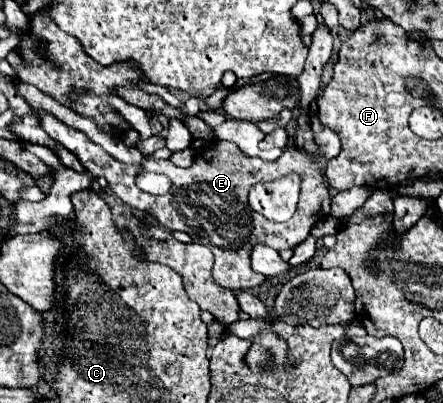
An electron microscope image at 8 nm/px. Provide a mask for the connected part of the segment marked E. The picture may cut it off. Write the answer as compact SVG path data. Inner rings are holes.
M38 110L38 120L42 128L64 148L68 148L82 166L92 176L106 178L112 192L128 206L142 210L144 214L158 220L160 226L168 230L182 230L192 236L196 244L204 244L212 250L216 262L214 262L214 280L222 288L228 290L248 290L254 286L260 286L266 278L256 274L250 268L250 250L254 244L268 244L274 250L286 250L296 248L302 244L310 228L330 216L330 192L324 182L322 170L304 150L300 148L288 148L282 152L282 156L274 162L262 160L262 158L250 158L246 156L234 142L218 142L202 150L202 154L194 160L190 168L174 166L170 160L156 160L156 158L144 158L140 166L124 164L116 158L112 158L102 146L94 144L88 136L84 136L80 130L74 130L60 120L56 120L52 114ZM140 172L160 172L166 174L172 180L172 188L166 196L152 196L142 192L136 186L136 178ZM290 172L300 174L302 186L300 186L300 200L294 216L286 224L276 224L272 220L266 220L262 214L254 212L248 204L248 190L258 182L270 182L280 176L286 176Z

